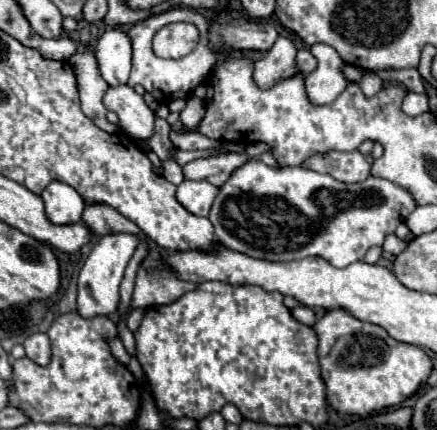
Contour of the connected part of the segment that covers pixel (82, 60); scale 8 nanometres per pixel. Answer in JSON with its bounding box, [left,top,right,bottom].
[69,51,119,133]

